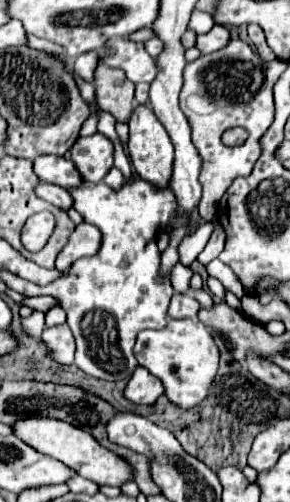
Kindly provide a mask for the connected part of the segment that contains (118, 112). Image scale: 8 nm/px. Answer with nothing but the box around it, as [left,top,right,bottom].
[95,55,135,121]

